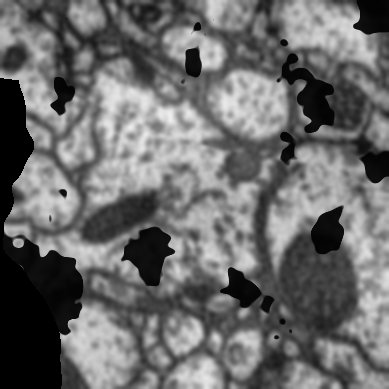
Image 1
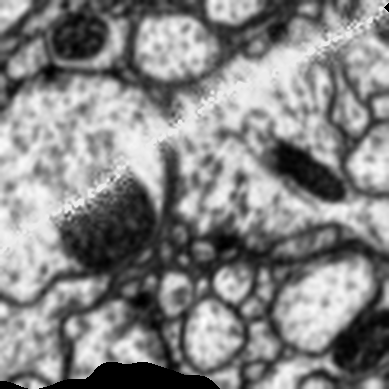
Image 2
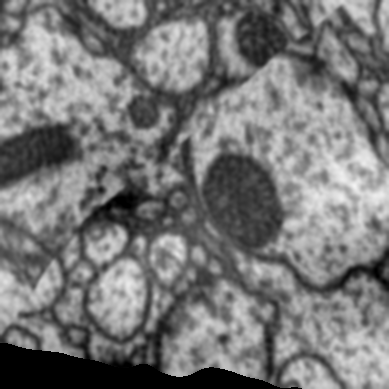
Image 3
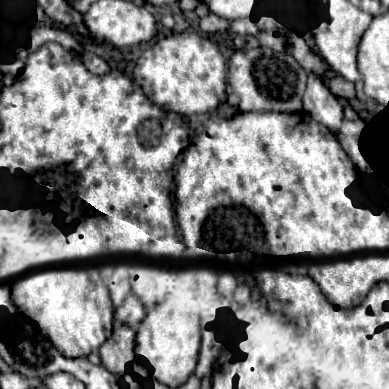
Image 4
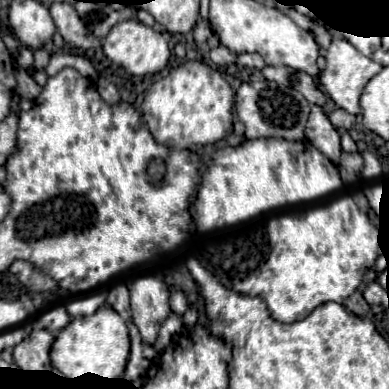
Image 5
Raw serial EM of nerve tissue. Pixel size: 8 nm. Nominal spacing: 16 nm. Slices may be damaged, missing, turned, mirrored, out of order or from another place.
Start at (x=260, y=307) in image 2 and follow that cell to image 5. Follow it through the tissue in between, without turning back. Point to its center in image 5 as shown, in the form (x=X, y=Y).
(x=55, y=318)

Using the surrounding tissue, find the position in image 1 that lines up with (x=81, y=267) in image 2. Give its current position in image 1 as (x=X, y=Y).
(x=337, y=330)

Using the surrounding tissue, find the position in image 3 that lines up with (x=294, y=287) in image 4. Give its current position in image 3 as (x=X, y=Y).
(x=269, y=270)

